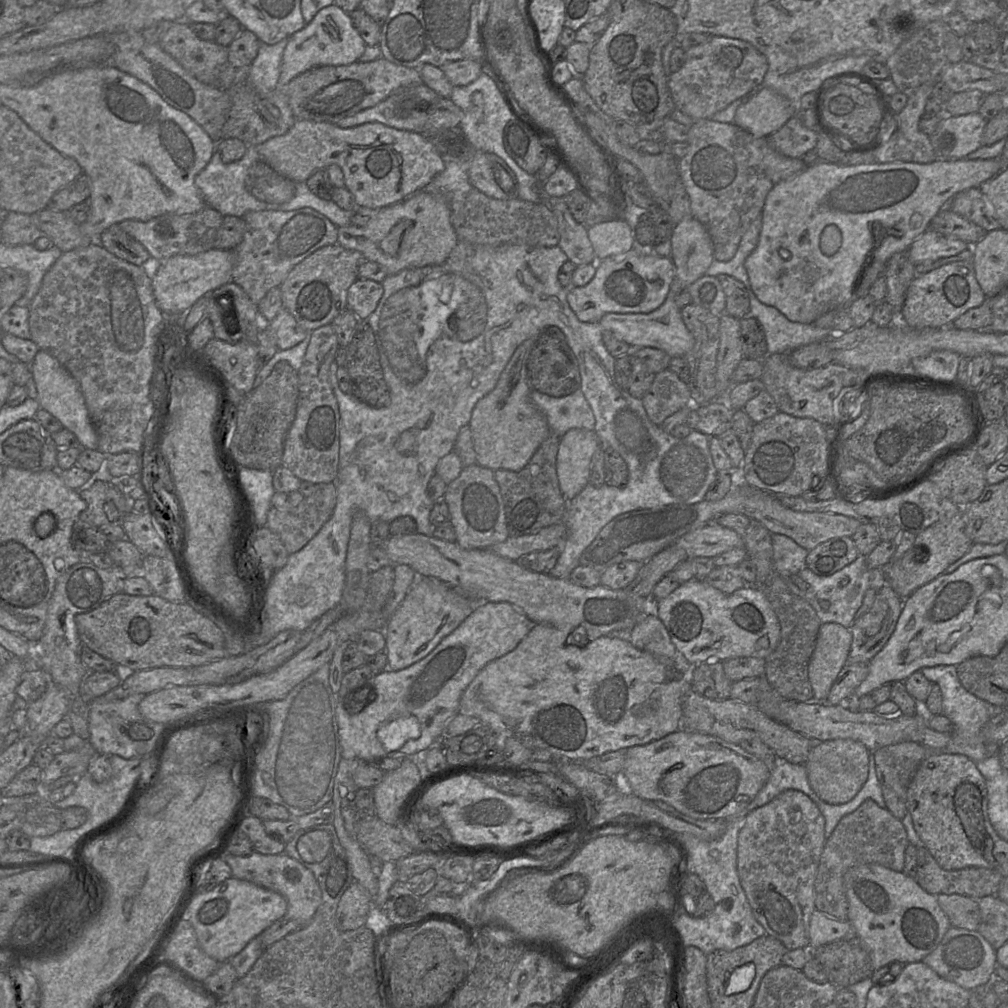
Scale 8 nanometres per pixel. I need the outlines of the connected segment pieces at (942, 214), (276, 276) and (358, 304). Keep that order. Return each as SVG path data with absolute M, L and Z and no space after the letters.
M949 208L939 211L931 220L929 230L933 230L949 238L960 239L969 245L976 244L987 233L980 226L954 213Z
M311 208L291 211L250 211L242 219L246 224L246 231L242 241L234 249L236 262L232 271L232 281L239 285L256 305L272 288L280 287L298 263L324 246L337 244L338 227L330 219Z
M358 278L348 289L348 309L360 320L367 320L377 308L383 293L382 283Z

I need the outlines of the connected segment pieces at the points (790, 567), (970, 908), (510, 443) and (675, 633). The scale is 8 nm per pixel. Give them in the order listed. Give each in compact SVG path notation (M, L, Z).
M772 534L771 543L772 563L784 578L798 575L806 568L806 557L809 551L799 546L793 539L781 534Z
M938 895L939 906L955 928L978 930L981 913L978 901L964 895Z
M539 336L525 340L503 369L496 386L474 407L469 427L472 431L477 464L491 470L520 471L530 461L551 429L544 414L531 401L527 380L527 360Z
M694 578L679 584L672 593L659 600L656 604L656 616L666 627L678 653L691 665L724 662L741 657L766 659L780 640L778 618L764 593L754 586L746 585L733 593L724 593L707 584L704 579Z

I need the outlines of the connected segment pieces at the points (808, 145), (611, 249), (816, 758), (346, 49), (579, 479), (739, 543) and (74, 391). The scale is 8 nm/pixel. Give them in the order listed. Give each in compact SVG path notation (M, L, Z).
M794 116L767 139L781 154L789 158L801 158L808 151L815 149L818 137L815 129L804 127Z
M622 218L589 227L588 237L597 260L627 252L632 249L635 241L634 231Z
M834 739L813 743L804 764L812 790L821 800L838 805L849 802L865 784L869 771L870 751L857 741Z
M335 3L322 8L304 28L289 37L282 56L279 88L304 72L318 66L348 65L359 61L366 43L353 25L350 14Z
M571 429L560 438L557 476L566 501L589 483L592 458L600 446L602 442L594 430Z
M713 522L682 536L671 547L684 549L690 559L714 558L734 548L745 547L745 543L733 530Z
M39 349L30 364L30 371L37 389L40 408L56 417L63 428L71 431L82 449L98 449L98 437L85 404L84 396L75 378L49 352Z

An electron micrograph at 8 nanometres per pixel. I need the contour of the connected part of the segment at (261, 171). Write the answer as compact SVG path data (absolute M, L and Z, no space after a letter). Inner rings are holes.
M262 160L250 167L245 183L254 197L271 204L290 201L296 191L296 182L280 175Z

